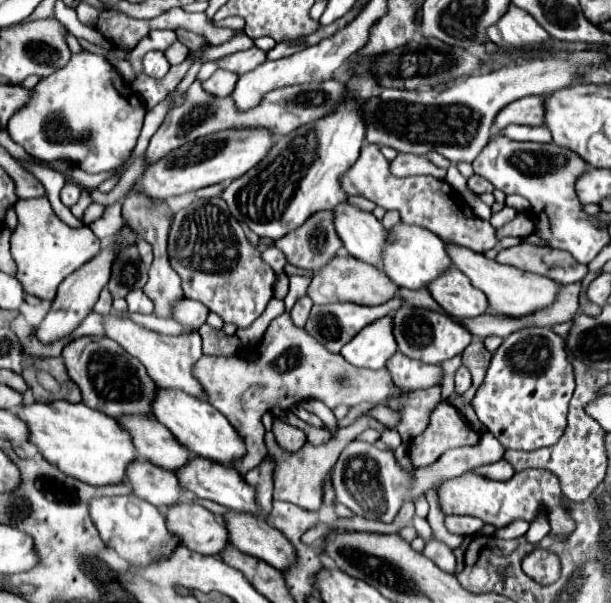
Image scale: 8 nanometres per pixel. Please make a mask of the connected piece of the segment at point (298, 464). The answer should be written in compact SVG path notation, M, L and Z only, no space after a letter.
M363 417L363 419L357 419L353 425L349 427L341 427L337 429L335 433L331 433L331 439L323 445L313 445L313 443L305 443L303 449L291 453L291 451L285 451L283 447L279 447L279 443L275 440L275 436L272 431L267 431L265 434L265 444L271 457L277 461L277 469L275 469L275 491L273 491L273 499L281 499L281 501L289 501L289 503L295 503L303 509L309 509L309 511L315 511L323 505L323 487L325 483L329 481L329 471L331 467L335 465L339 453L343 451L343 447L355 439L359 433L363 433L367 427L373 427L373 429L379 429L383 431L385 427L379 425L377 421L369 419L369 417Z

